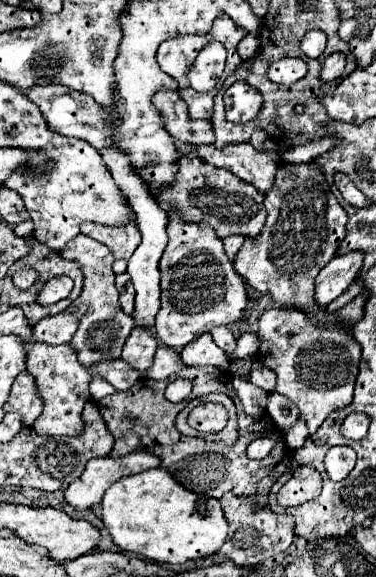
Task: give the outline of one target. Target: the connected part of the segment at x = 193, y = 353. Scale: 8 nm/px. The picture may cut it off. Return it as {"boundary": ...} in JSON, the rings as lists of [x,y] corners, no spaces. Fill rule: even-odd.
{"boundary":[[[203,333],[203,337],[199,337],[197,341],[187,343],[179,355],[181,355],[181,361],[185,365],[191,365],[191,367],[213,365],[213,367],[219,367],[223,371],[229,367],[225,351],[215,345],[215,341],[209,333]]]}

